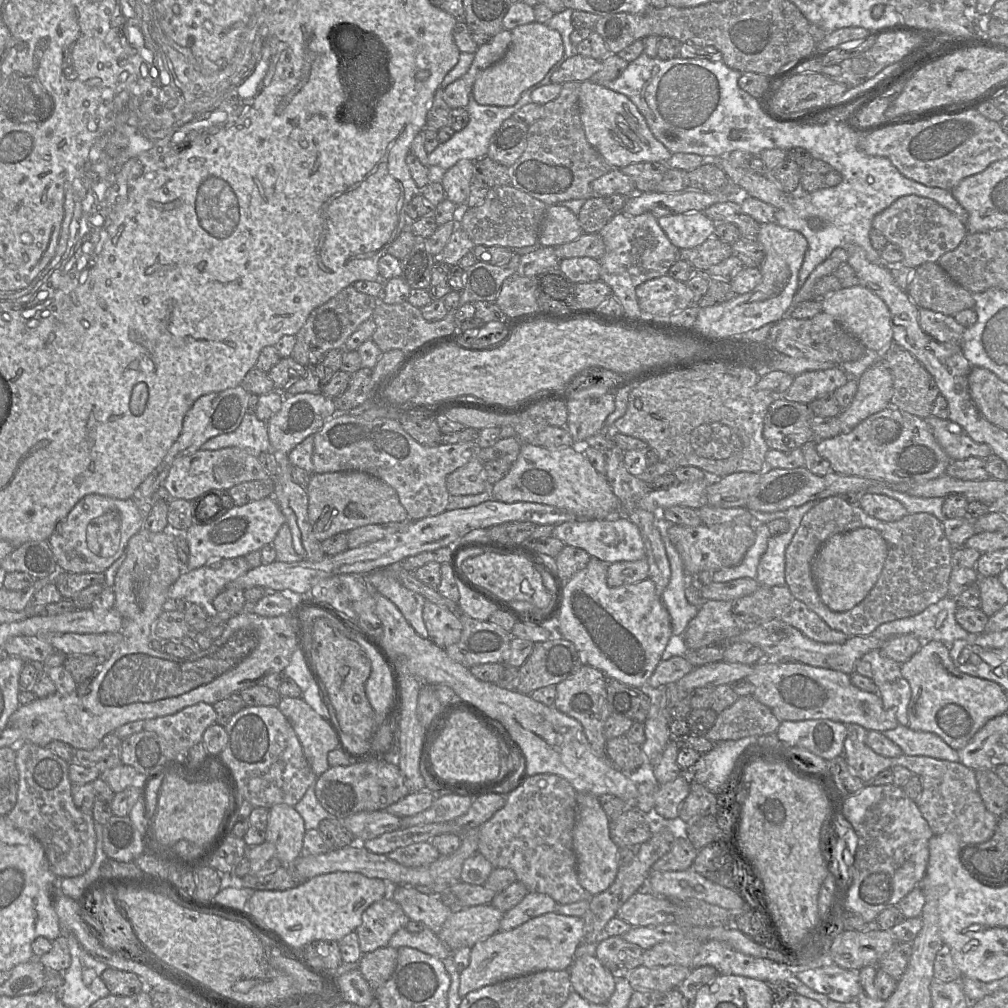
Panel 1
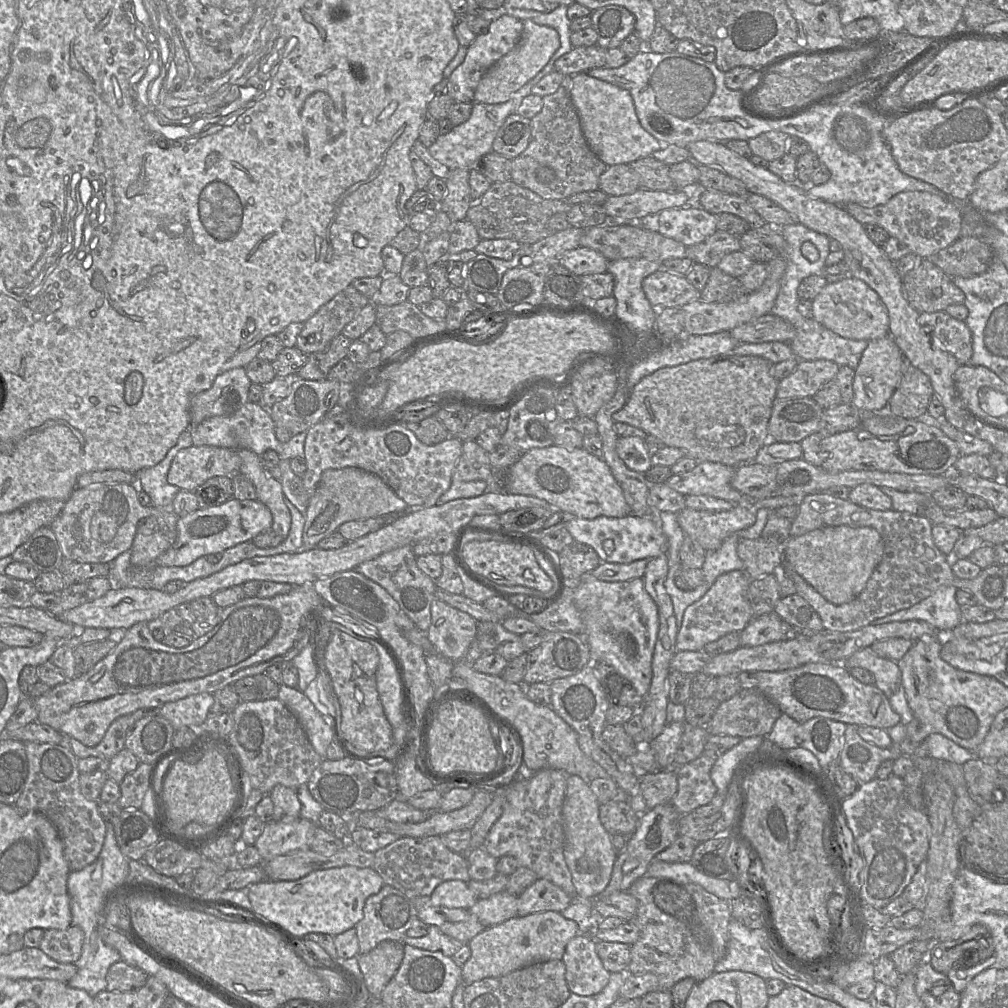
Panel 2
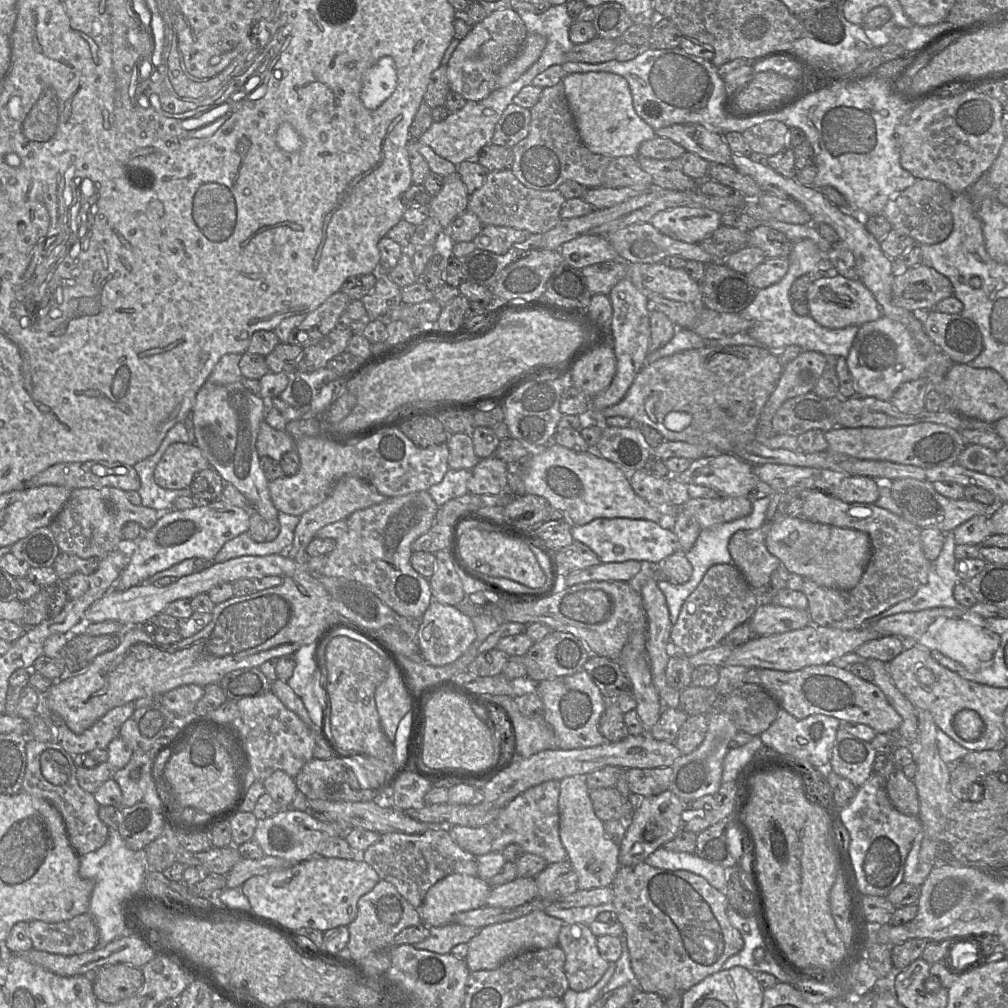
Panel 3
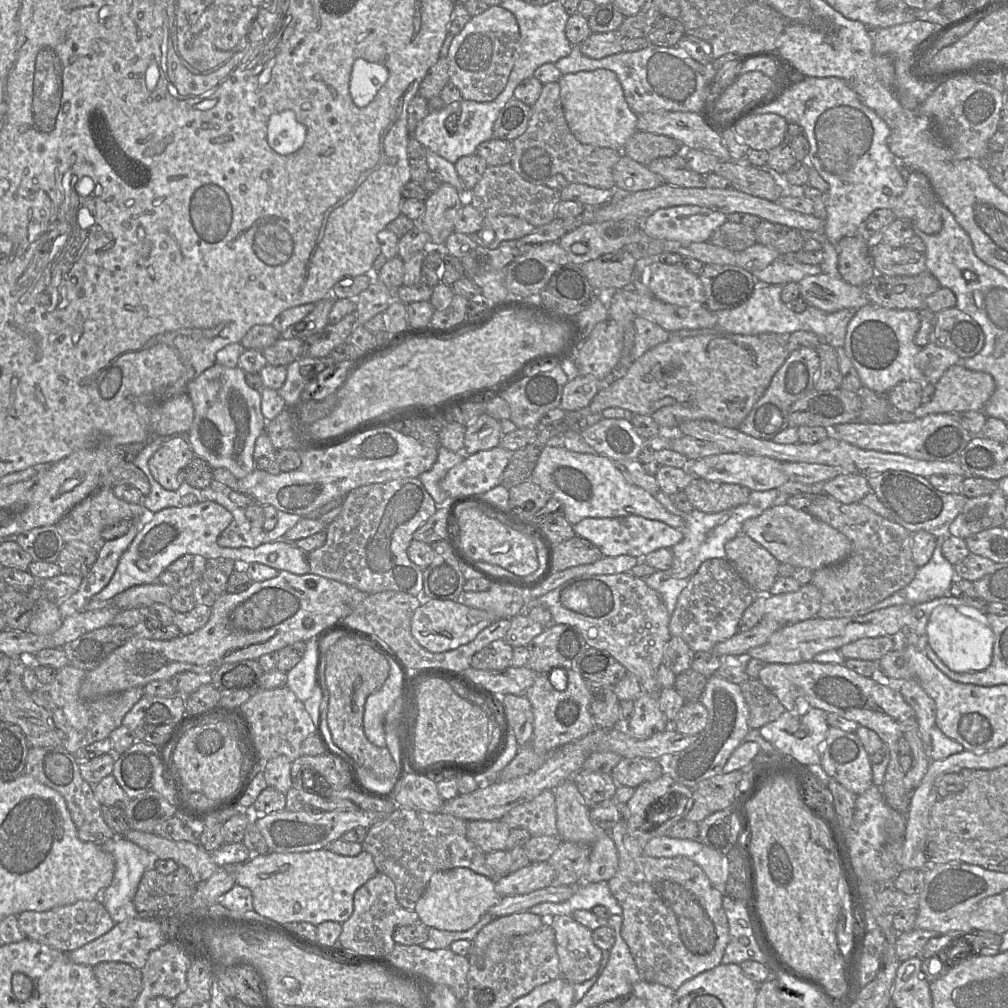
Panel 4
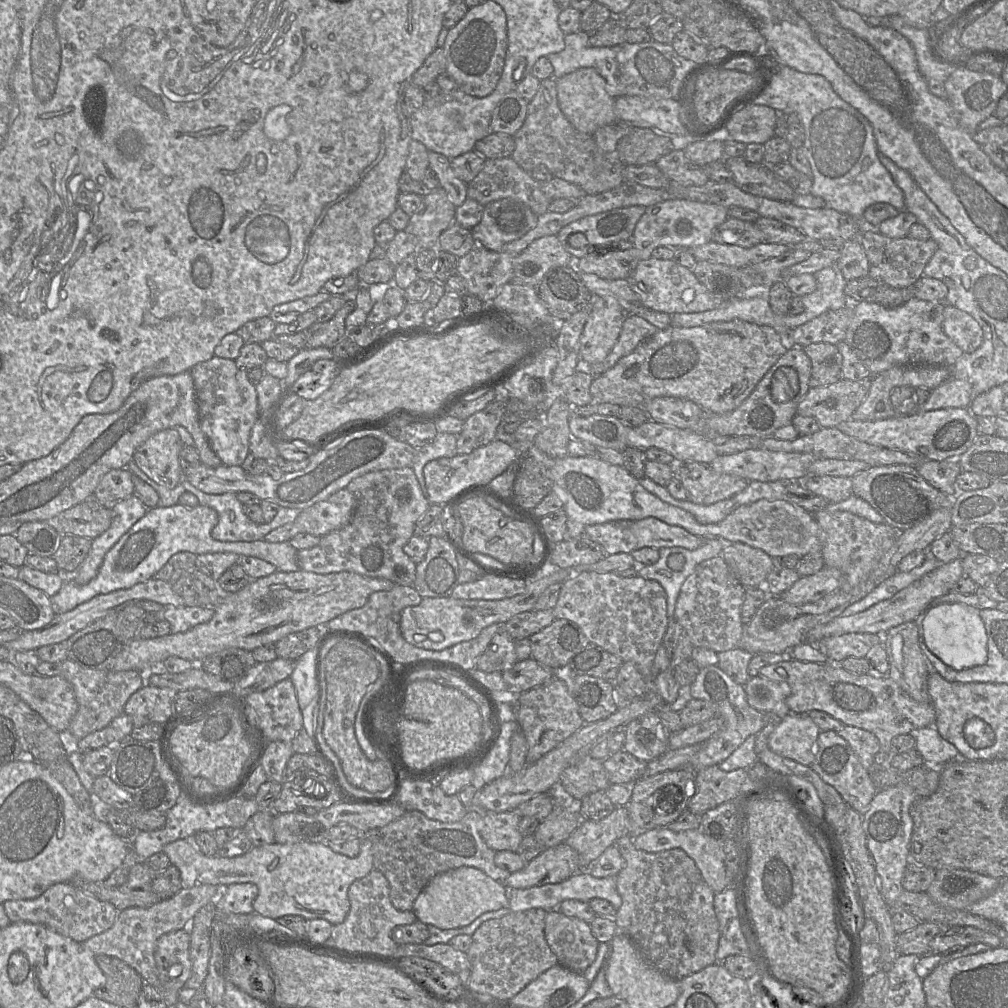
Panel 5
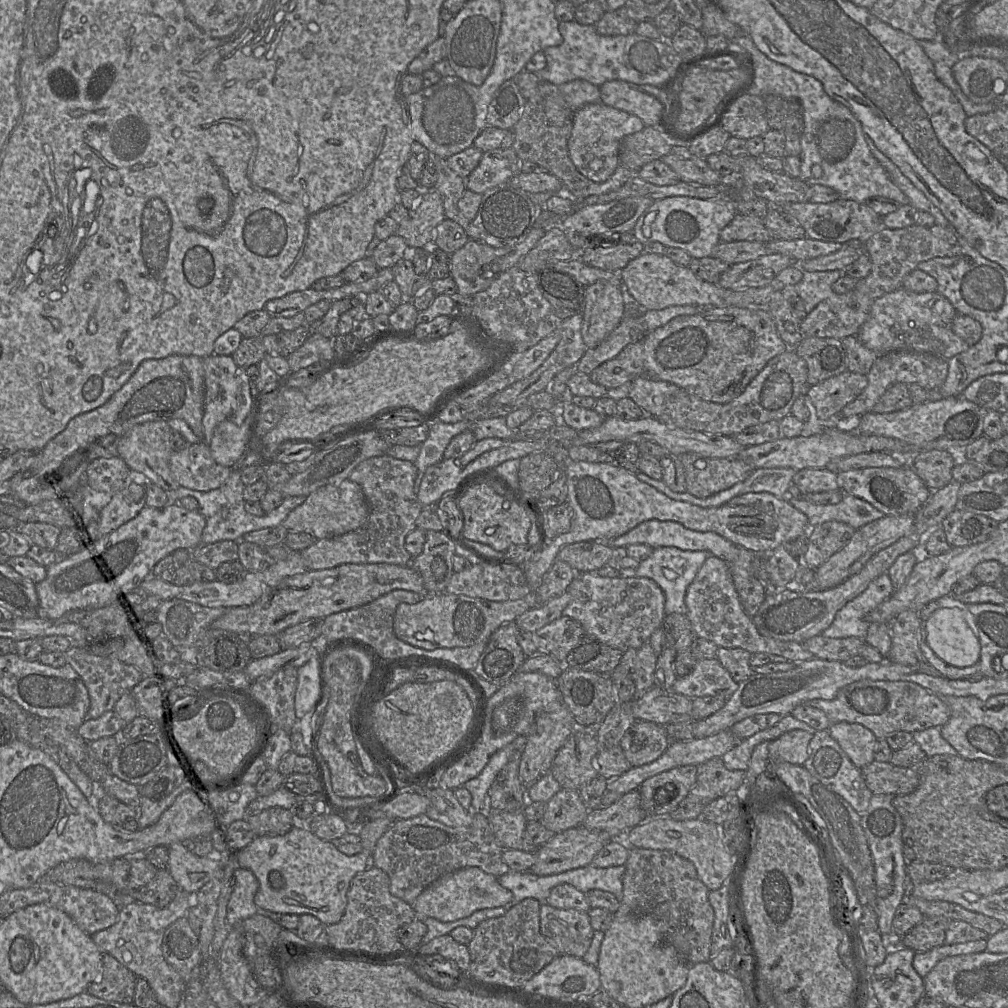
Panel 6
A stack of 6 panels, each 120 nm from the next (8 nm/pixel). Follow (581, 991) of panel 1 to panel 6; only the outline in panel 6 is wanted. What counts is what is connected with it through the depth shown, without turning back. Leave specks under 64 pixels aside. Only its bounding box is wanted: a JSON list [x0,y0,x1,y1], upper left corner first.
[540,903,594,958]

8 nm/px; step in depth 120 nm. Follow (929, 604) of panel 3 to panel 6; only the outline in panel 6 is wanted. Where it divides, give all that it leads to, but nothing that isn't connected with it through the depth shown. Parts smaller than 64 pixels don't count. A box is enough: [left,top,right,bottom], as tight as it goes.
[822,573,894,639]

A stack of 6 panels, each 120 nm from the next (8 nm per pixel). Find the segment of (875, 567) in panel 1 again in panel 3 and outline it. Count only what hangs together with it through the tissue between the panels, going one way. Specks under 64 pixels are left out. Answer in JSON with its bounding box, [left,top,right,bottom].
[765,516,871,590]

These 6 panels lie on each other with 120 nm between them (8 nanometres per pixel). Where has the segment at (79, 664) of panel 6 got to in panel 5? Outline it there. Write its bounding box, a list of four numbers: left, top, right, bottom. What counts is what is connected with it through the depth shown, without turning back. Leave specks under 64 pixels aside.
[61,659,146,741]

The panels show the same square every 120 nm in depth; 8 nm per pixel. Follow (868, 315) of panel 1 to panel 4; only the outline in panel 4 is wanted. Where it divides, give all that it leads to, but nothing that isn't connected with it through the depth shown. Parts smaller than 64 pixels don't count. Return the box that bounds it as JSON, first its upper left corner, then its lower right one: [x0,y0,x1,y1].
[798,273,869,313]

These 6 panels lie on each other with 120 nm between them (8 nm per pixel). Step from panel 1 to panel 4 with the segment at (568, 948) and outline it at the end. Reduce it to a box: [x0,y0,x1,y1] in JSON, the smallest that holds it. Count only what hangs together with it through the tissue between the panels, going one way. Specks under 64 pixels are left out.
[472,912,546,955]

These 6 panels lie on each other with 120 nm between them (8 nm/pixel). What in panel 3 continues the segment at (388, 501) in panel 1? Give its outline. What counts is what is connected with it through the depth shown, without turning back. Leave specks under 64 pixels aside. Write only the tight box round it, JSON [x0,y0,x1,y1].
[286,476,388,562]

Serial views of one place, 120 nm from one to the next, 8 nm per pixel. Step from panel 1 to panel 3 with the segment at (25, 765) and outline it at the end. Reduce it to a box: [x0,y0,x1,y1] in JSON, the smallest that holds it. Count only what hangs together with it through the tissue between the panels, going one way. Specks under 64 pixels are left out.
[22,739,109,856]

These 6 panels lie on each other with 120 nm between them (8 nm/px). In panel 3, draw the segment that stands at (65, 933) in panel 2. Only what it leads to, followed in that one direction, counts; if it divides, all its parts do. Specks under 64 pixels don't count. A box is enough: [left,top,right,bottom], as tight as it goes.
[28,912,99,956]

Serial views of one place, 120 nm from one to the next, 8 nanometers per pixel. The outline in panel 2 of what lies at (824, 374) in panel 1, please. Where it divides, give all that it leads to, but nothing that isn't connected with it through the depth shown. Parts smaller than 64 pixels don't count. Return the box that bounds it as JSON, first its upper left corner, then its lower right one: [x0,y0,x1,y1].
[776,359,839,399]

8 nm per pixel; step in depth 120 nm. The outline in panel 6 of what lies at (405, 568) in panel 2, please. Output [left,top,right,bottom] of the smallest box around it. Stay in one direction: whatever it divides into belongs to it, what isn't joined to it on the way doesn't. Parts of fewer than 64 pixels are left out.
[301,454,423,570]

